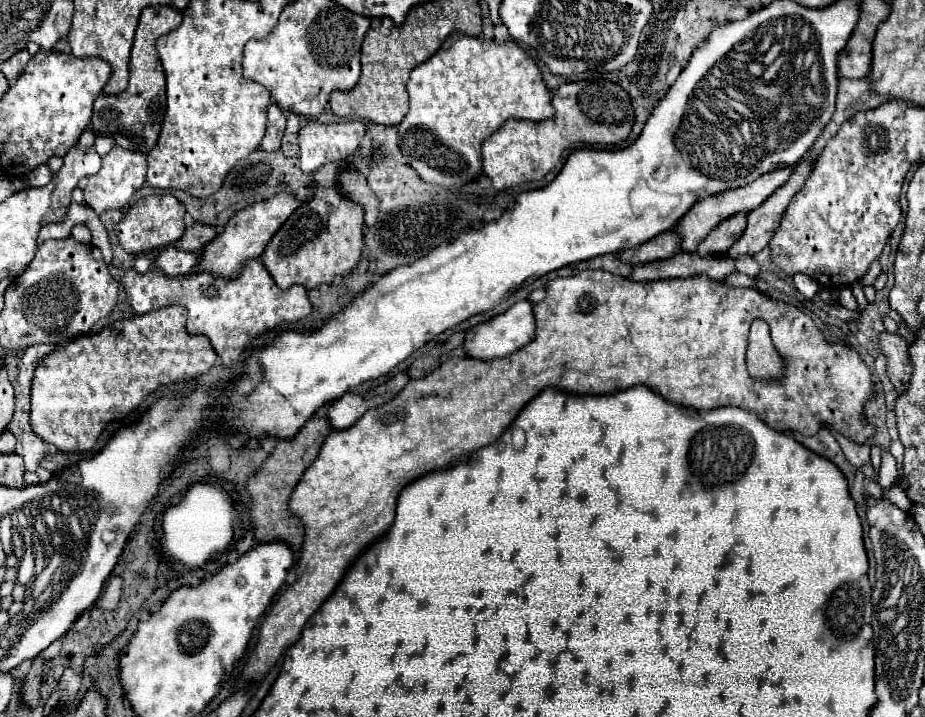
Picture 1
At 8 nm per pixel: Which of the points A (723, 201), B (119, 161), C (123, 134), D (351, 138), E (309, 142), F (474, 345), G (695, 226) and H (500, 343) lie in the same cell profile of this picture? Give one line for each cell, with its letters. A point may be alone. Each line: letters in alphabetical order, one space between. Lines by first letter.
A G
B
C
D E
F H

